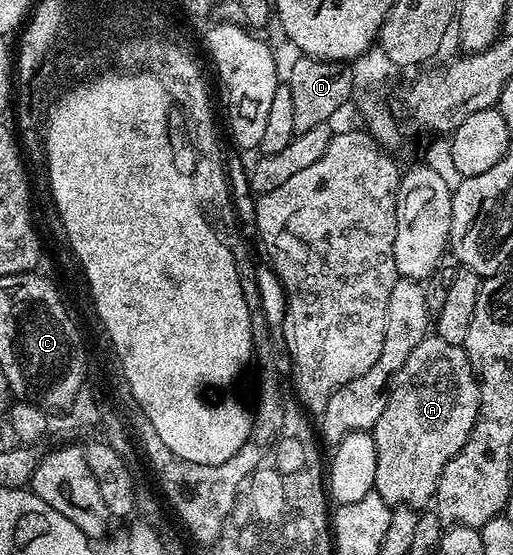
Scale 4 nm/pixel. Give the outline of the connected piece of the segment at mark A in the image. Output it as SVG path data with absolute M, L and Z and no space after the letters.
M429 336L410 352L410 357L402 368L392 376L386 391L388 399L382 416L378 416L376 425L370 433L376 445L378 464L374 468L376 485L374 493L382 496L389 506L423 506L433 501L436 496L436 485L442 476L442 468L466 444L468 433L474 428L474 420L480 407L480 385L472 373L468 354L463 346L446 344L446 340Z

